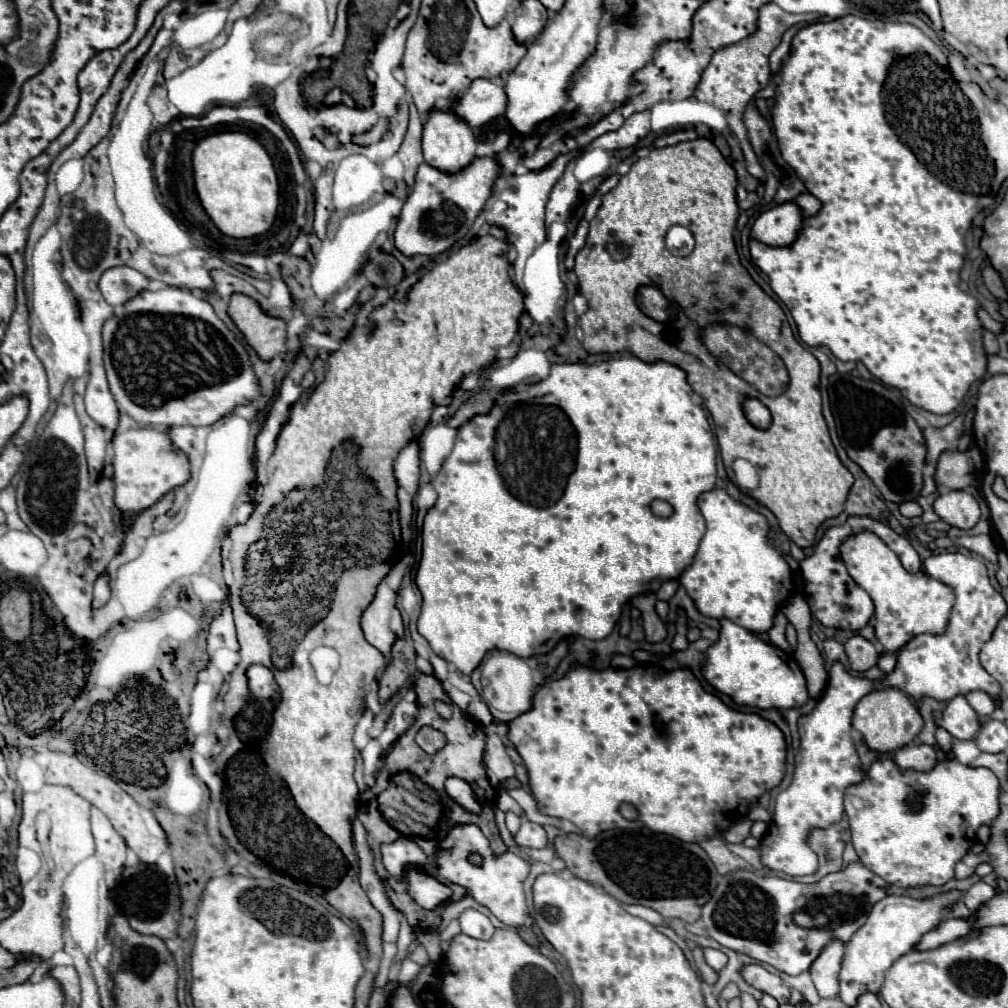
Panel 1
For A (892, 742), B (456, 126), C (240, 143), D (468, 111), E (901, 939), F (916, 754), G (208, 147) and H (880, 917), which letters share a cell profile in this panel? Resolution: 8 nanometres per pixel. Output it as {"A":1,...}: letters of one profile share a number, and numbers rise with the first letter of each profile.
{"A":1,"B":2,"C":3,"D":4,"E":5,"F":6,"G":3,"H":5}

